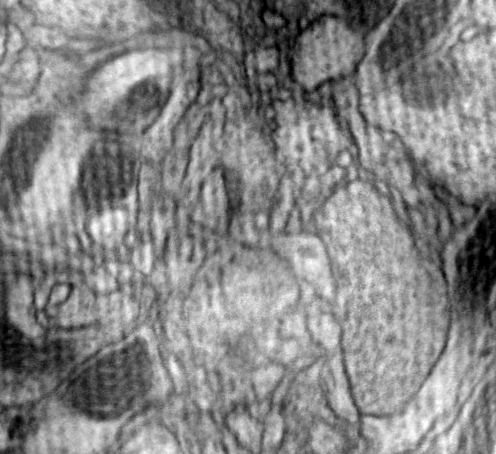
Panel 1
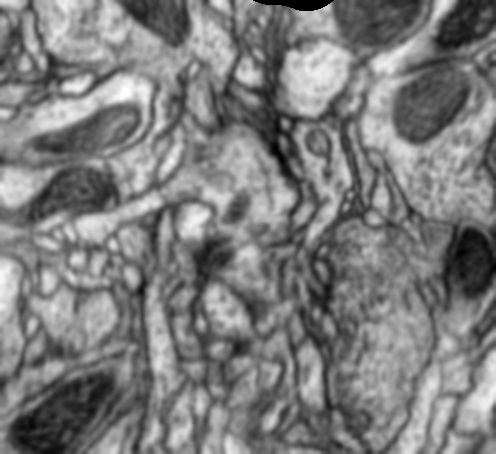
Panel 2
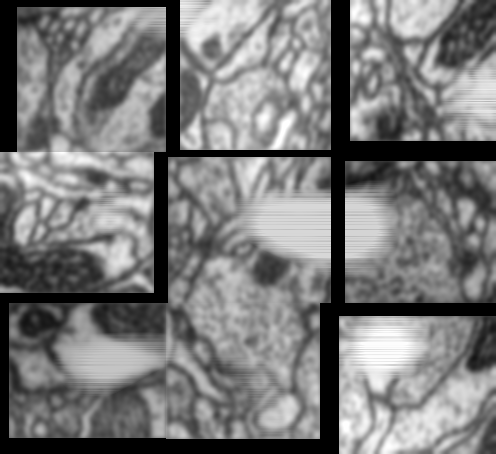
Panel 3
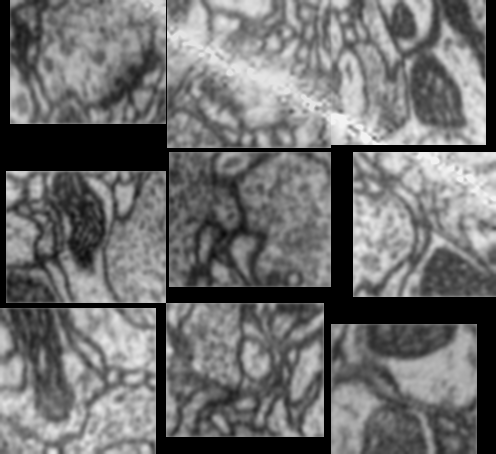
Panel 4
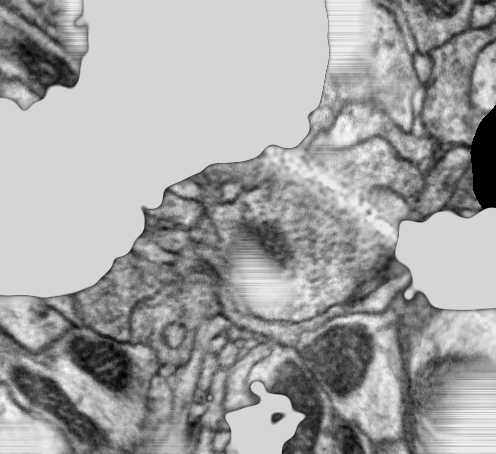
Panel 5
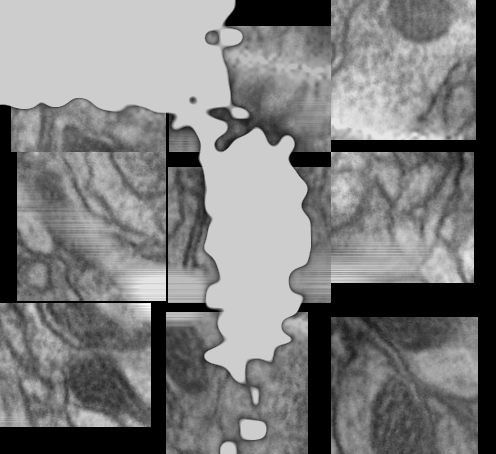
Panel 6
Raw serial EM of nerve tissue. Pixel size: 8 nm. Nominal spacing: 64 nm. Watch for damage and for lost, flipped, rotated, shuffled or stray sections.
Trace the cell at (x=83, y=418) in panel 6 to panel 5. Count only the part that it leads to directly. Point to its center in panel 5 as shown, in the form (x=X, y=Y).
(x=159, y=407)

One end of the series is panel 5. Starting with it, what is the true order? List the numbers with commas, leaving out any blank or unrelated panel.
5, 3, 4, 1, 6, 2

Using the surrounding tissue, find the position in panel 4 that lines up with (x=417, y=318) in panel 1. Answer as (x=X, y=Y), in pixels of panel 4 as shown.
(x=133, y=252)

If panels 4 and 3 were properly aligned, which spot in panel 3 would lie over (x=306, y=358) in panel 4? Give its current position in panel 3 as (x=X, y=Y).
(x=210, y=401)

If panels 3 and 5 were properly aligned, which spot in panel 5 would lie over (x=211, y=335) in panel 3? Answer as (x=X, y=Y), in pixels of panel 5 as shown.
(x=345, y=282)

